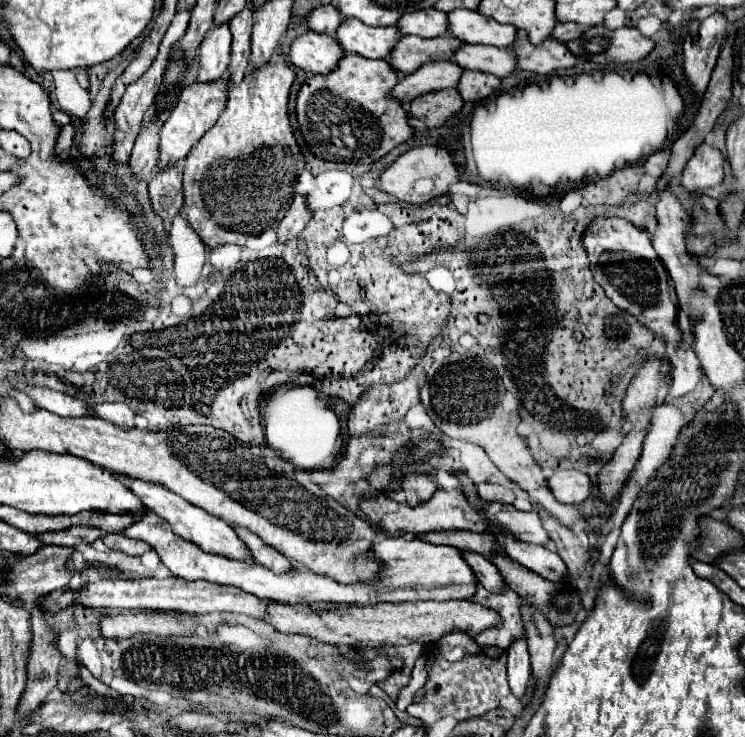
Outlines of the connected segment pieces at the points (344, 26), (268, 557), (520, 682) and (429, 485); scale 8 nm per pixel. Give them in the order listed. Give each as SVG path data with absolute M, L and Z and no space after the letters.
M343 19L337 27L337 43L345 53L357 53L367 59L389 59L389 49L397 43L401 33L397 29L369 27L361 21Z
M233 525L233 529L235 529L237 537L247 545L251 557L253 557L257 563L261 563L261 565L273 569L275 573L281 573L281 569L289 569L291 561L289 561L285 555L281 555L279 551L275 551L273 547L269 547L267 543L263 543L255 533L251 533L249 529L245 529L245 527L241 527L241 525Z
M515 637L513 643L507 649L507 669L509 669L509 687L511 693L519 699L523 699L527 691L527 683L531 677L529 669L529 651L525 637Z
M407 471L401 477L401 489L405 491L407 501L411 505L417 505L417 501L427 501L437 491L437 483L427 473Z

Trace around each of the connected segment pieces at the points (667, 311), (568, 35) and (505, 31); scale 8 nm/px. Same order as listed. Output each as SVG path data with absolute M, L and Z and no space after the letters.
M597 217L587 225L583 233L583 247L589 255L595 281L605 289L607 297L619 309L635 315L657 337L671 343L673 347L679 347L681 329L677 327L679 307L675 287L647 233L621 217Z
M559 23L559 27L555 27L551 35L553 35L553 39L563 43L563 41L573 39L575 35L581 35L581 29L577 25L573 25L573 23Z
M453 9L451 13L447 13L447 25L447 31L459 41L495 47L509 47L509 41L513 41L517 31L511 25L489 21L489 17L467 9Z

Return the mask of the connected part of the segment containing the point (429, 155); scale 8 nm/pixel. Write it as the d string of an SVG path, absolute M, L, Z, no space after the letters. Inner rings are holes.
M425 145L425 147L409 149L407 153L399 155L389 167L385 167L385 171L377 179L377 189L397 197L399 201L421 205L421 203L427 203L429 199L433 199L437 195L445 195L447 185L459 181L461 175L463 175L463 171L453 163L451 155L445 149ZM429 179L433 181L433 191L431 193L429 193L429 185L425 185L425 183L429 183Z

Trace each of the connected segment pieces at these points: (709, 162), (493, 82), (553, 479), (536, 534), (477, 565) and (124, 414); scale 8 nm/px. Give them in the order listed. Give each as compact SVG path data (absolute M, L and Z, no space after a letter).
M701 143L683 169L683 187L697 193L705 187L723 183L723 153L707 143Z
M463 71L457 91L463 101L481 101L499 89L499 79L483 71Z
M577 469L555 471L547 479L547 487L555 499L565 505L579 505L589 497L589 477Z
M485 503L485 517L489 517L489 521L497 525L497 529L505 529L507 533L513 533L519 541L549 545L547 531L543 529L541 519L535 511L523 513L517 511L513 505Z
M461 549L461 555L463 555L463 559L467 561L467 565L471 567L471 571L475 573L475 577L479 579L479 583L481 583L485 589L493 589L493 593L505 589L503 577L501 577L499 571L495 569L495 565L491 565L489 559L485 559L485 557L479 555L479 553L467 551L467 549Z
M101 403L91 407L99 419L111 421L121 429L133 429L135 427L135 411L125 403Z

